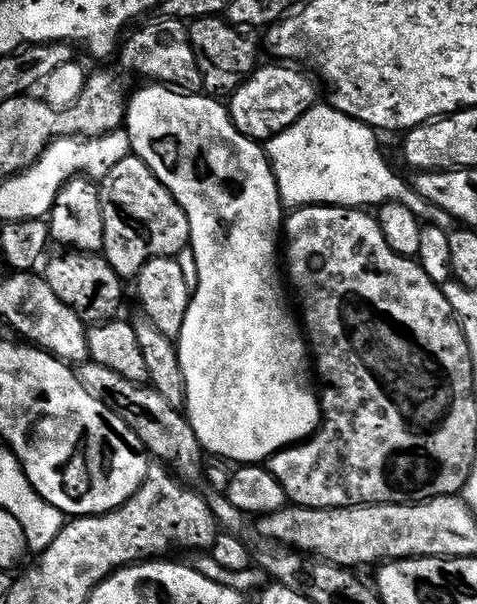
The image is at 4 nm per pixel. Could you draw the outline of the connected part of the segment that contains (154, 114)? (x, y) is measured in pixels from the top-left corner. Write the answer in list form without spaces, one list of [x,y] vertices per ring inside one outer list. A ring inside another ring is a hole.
[[[156,82],[145,87],[149,88],[141,88],[134,96],[132,93],[128,97],[123,128],[129,134],[132,155],[141,159],[159,178],[159,182],[167,186],[167,190],[177,199],[179,206],[183,206],[189,219],[189,243],[197,267],[197,286],[192,289],[187,319],[183,321],[183,330],[176,341],[179,362],[183,366],[185,379],[183,411],[189,418],[189,425],[195,430],[195,438],[199,438],[202,449],[210,457],[222,456],[225,460],[234,460],[234,465],[237,466],[257,466],[268,461],[270,456],[281,452],[284,448],[291,448],[294,444],[309,439],[321,427],[321,401],[318,389],[315,387],[315,372],[310,364],[311,349],[294,309],[293,312],[289,309],[289,300],[285,297],[286,285],[283,283],[283,264],[282,261],[281,264],[277,261],[277,251],[282,251],[283,248],[283,212],[281,216],[283,205],[279,186],[275,182],[273,167],[269,165],[266,149],[248,134],[237,129],[229,116],[228,107],[220,99],[209,94],[186,94]]]

